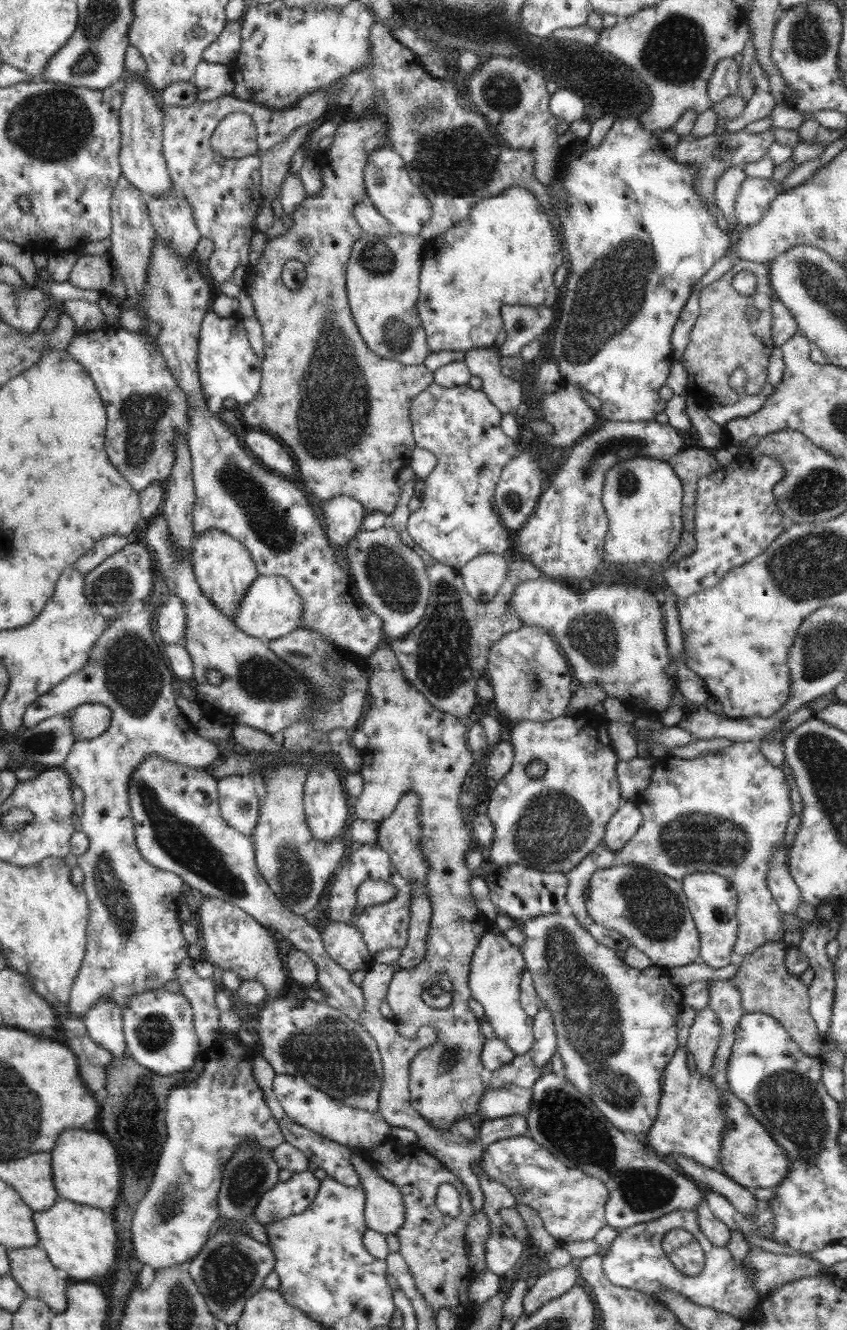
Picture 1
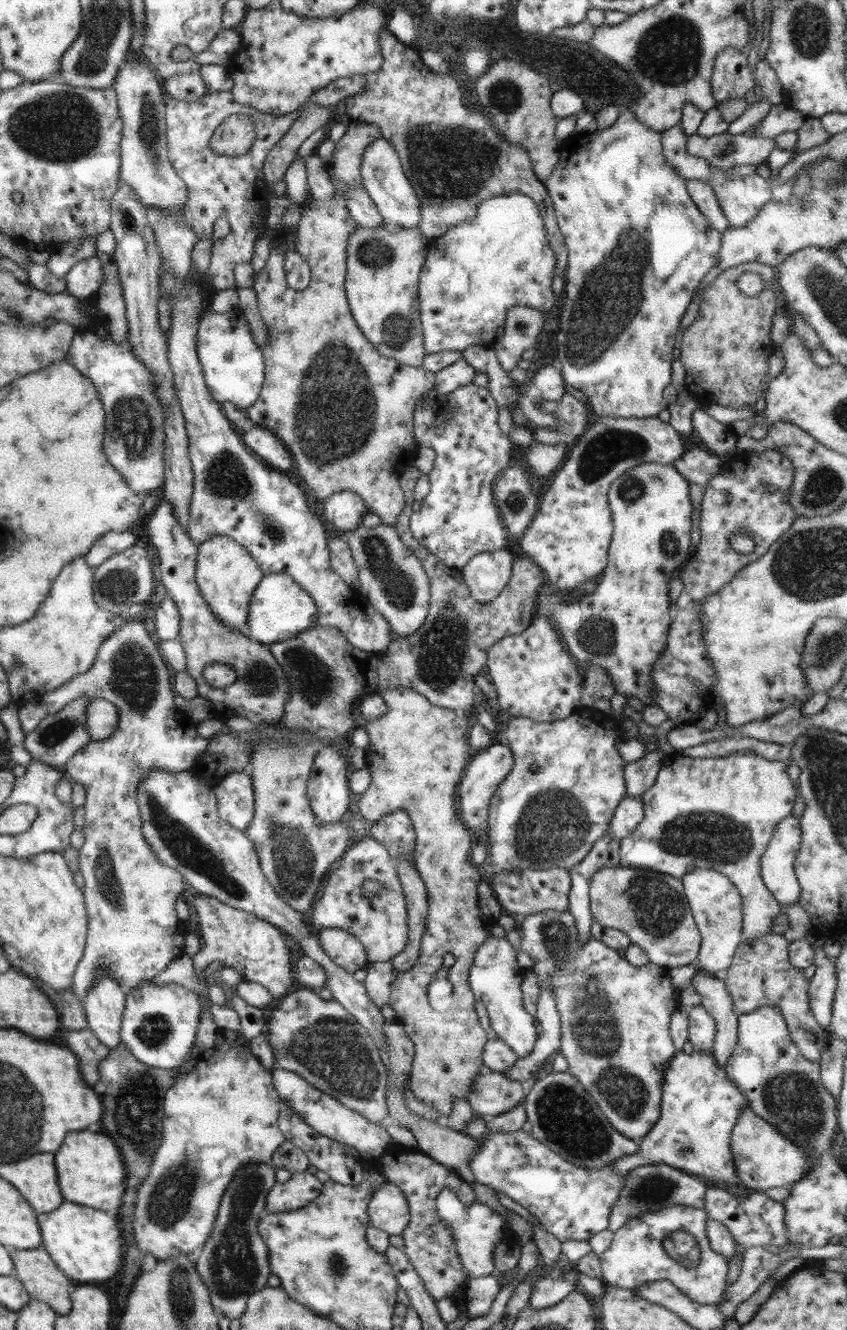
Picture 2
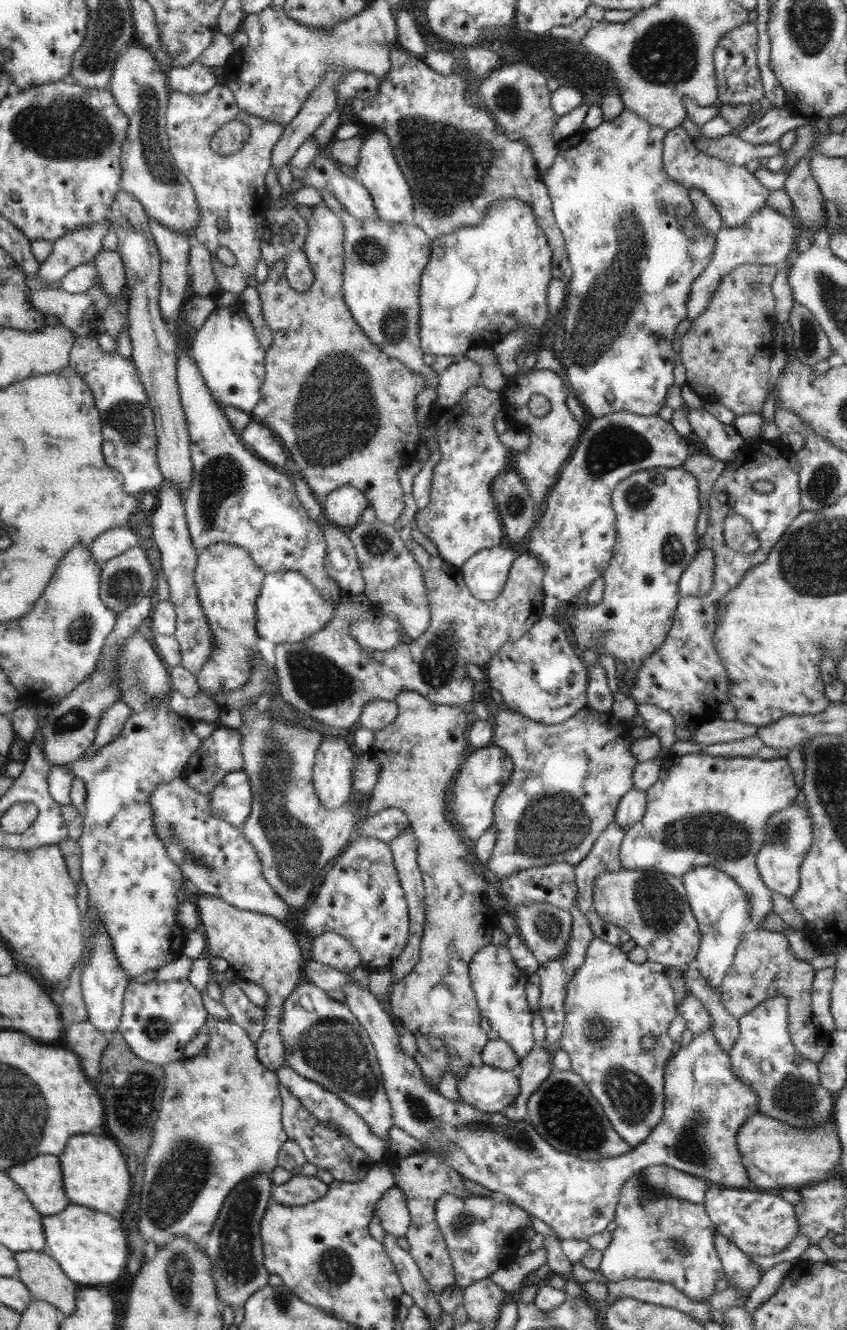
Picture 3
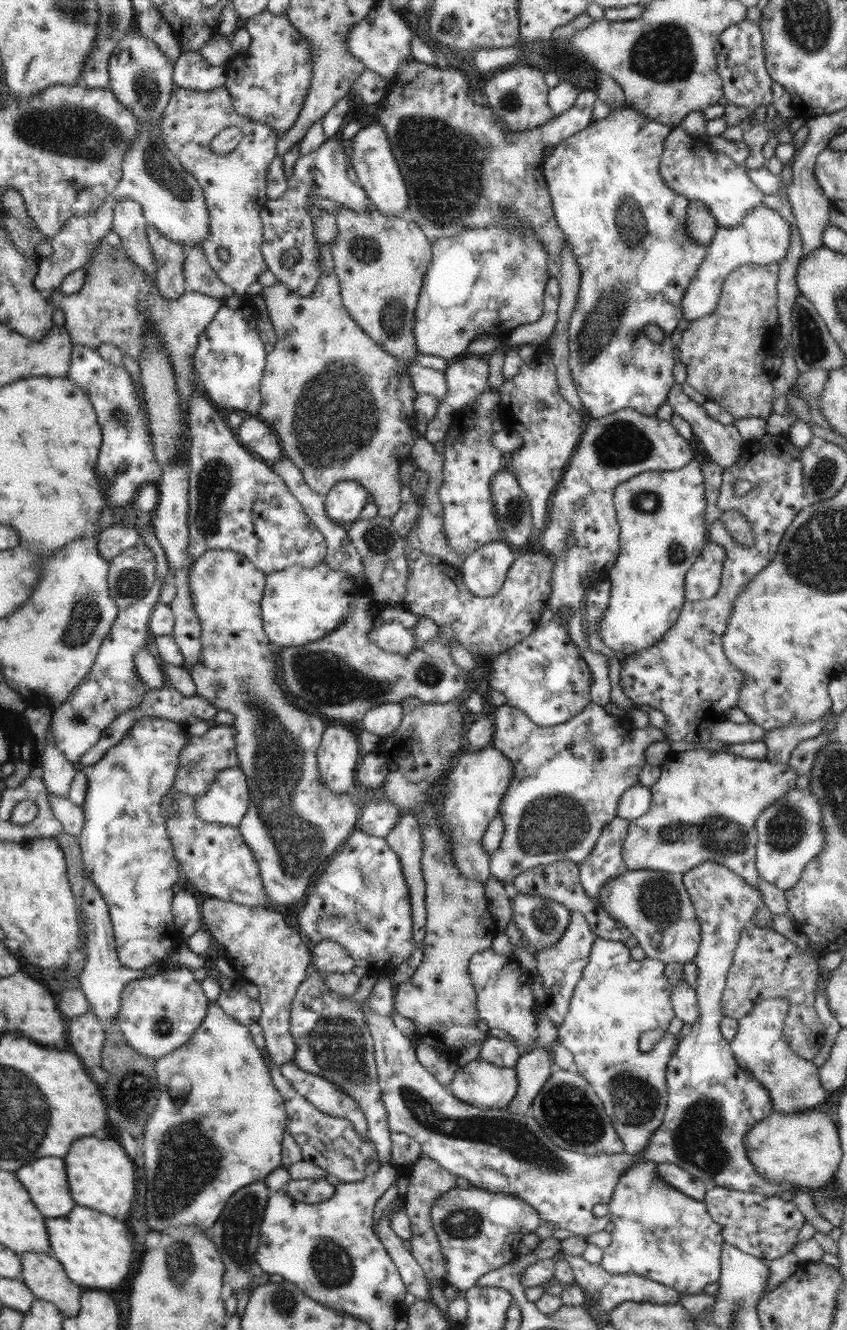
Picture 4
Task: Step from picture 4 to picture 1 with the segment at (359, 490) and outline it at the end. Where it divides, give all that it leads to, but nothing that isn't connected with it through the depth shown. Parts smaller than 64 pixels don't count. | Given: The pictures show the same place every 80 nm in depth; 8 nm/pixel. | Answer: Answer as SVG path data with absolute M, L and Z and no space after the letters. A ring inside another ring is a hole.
M337 496L326 501L322 506L326 536L329 545L336 550L346 546L362 526L368 514L358 500L351 496Z

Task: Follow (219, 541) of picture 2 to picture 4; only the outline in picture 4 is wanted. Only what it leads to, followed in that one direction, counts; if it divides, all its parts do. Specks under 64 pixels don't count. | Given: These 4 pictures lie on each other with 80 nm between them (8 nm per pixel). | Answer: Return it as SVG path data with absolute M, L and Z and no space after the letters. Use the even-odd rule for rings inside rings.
M206 550L193 562L188 584L201 626L202 650L197 664L187 671L198 697L234 717L230 728L234 733L238 767L246 777L250 792L248 811L237 829L255 856L268 899L272 904L287 905L305 899L314 872L355 830L360 808L348 790L333 792L319 776L317 751L328 723L322 720L322 715L308 714L296 707L284 684L280 686L276 681L274 666L278 665L278 656L268 650L269 638L263 629L260 608L265 575L249 558L233 550Z

